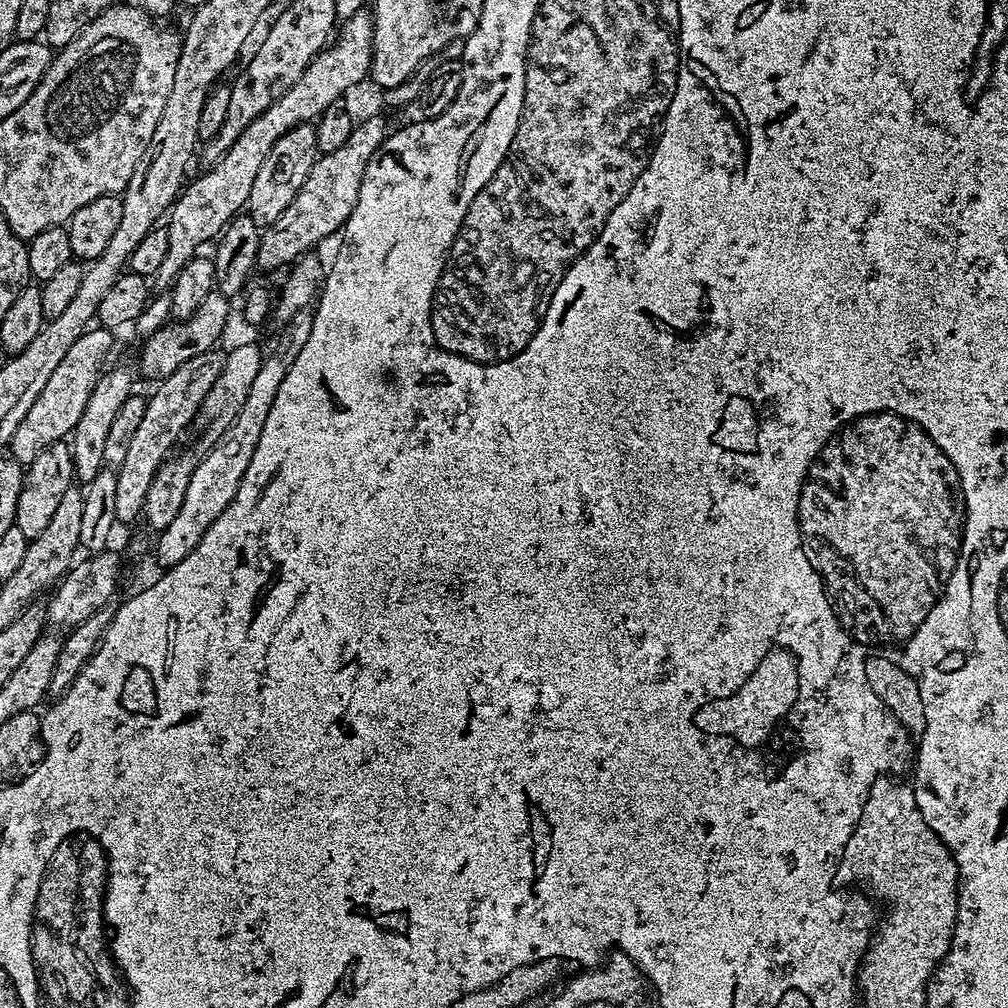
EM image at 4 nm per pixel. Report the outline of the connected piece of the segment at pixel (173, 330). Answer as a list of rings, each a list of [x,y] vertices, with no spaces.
[[[213,290],[210,294],[206,294],[202,306],[198,306],[198,310],[190,314],[190,318],[186,318],[183,322],[169,322],[162,325],[153,336],[143,341],[144,349],[140,352],[141,370],[148,376],[163,378],[174,374],[174,370],[178,370],[182,362],[187,362],[197,354],[217,347],[221,343],[220,335],[228,324],[228,304],[230,304],[229,297],[223,296],[219,290]]]

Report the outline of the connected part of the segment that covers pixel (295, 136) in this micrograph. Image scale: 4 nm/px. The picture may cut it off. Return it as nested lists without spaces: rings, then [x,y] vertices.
[[[311,123],[294,126],[274,146],[270,146],[270,154],[266,154],[266,162],[258,166],[258,174],[254,177],[254,186],[250,186],[250,198],[246,205],[246,214],[254,218],[261,230],[269,228],[275,222],[282,210],[294,202],[294,194],[302,190],[302,182],[310,174],[318,159],[318,138],[316,129]]]

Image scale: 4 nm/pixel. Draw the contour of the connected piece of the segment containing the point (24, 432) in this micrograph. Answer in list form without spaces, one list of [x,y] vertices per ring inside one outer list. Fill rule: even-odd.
[[[99,326],[89,327],[87,332],[66,350],[66,358],[58,362],[54,374],[50,374],[50,382],[46,382],[42,394],[34,398],[34,406],[30,406],[26,418],[18,422],[18,430],[14,430],[10,445],[11,459],[17,464],[26,466],[46,450],[46,446],[59,444],[65,438],[71,437],[78,418],[82,418],[82,410],[86,410],[86,402],[98,382],[100,373],[105,371],[104,359],[112,348],[113,333]]]

